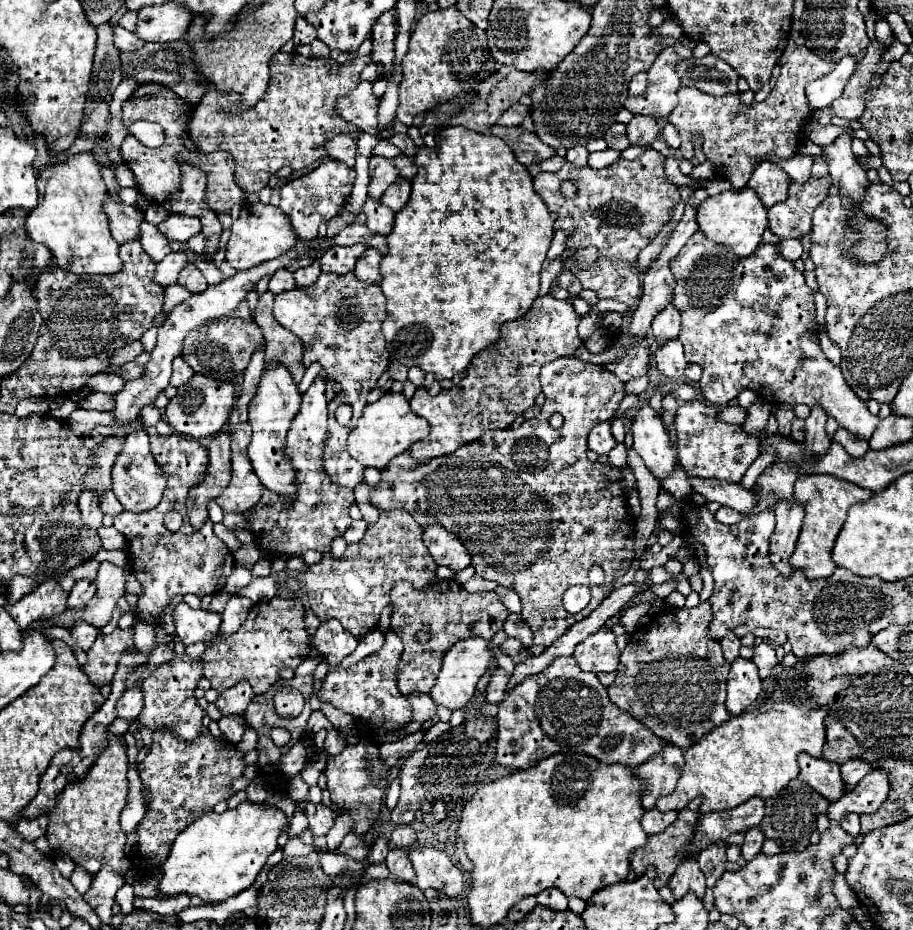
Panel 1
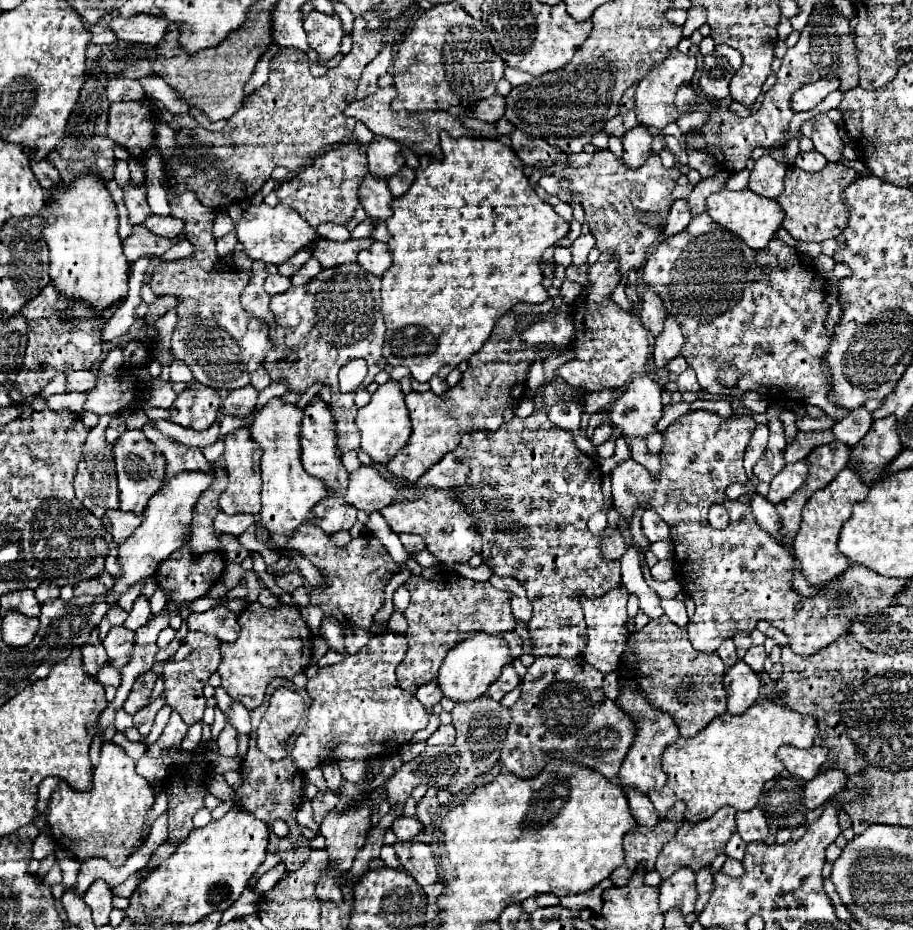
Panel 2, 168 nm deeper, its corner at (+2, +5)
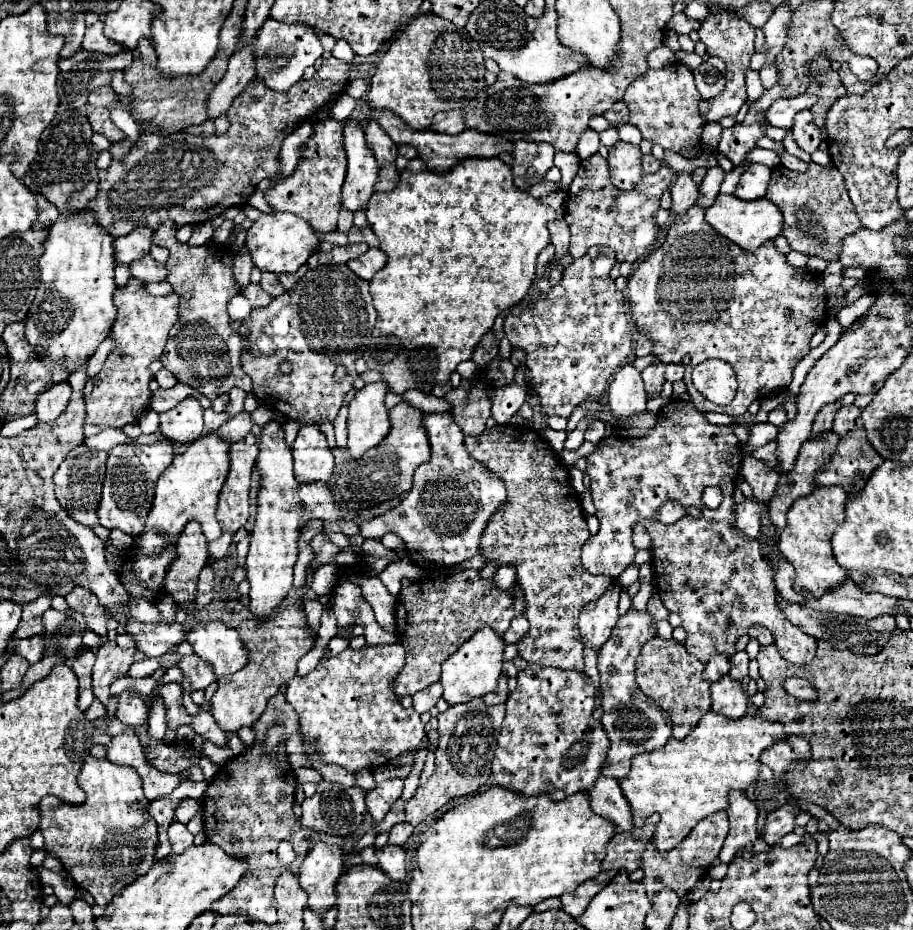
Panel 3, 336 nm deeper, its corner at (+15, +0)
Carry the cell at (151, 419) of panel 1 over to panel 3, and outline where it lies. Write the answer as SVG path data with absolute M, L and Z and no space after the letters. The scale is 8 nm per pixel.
M176 384L174 388L168 388L168 390L158 390L156 394L154 394L154 398L152 398L152 402L150 402L150 408L154 410L154 412L166 412L166 410L170 410L170 408L174 408L178 402L182 402L184 398L188 398L188 396L192 396L192 392L194 392L194 388L192 386L188 386L188 384Z

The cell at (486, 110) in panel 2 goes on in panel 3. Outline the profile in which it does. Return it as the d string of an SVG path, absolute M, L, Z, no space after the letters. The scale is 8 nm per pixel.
M448 110L448 112L440 112L436 114L436 118L430 124L430 130L434 132L442 132L442 134L460 134L466 126L464 126L464 114L462 110Z

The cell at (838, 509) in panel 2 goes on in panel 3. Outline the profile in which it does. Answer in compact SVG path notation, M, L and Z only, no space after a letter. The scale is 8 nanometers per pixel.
M818 486L810 496L798 498L786 514L786 528L780 530L778 550L784 560L794 566L794 590L820 598L826 590L834 590L848 580L848 570L844 570L832 554L832 534L840 522L844 522L844 508L848 494L842 486Z

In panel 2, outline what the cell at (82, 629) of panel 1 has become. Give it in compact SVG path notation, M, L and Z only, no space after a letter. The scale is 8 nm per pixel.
M97 629L91 631L89 641L81 647L81 651L83 651L83 665L85 665L85 671L95 677L97 671L99 671L99 669L105 665L105 661L107 661L105 647L103 647L103 643L101 643L101 639L99 639Z

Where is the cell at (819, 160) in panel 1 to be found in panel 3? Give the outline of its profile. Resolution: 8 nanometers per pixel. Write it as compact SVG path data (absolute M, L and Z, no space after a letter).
M782 152L782 154L780 154L780 162L782 162L784 168L788 168L788 170L796 170L796 172L808 168L808 164L806 164L804 160L800 160L800 158L796 158L796 156L788 154L788 152Z

